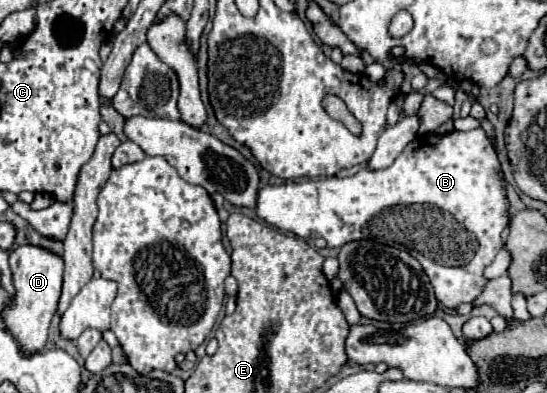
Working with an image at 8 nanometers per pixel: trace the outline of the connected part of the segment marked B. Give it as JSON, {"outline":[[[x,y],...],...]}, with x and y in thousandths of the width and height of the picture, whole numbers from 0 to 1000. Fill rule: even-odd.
{"outline":[[[867,328],[867,333],[823,333],[815,344],[804,344],[797,354],[797,338],[782,338],[782,344],[764,344],[757,359],[750,359],[739,384],[724,399],[724,410],[706,425],[706,430],[695,430],[695,435],[654,435],[651,445],[644,450],[596,450],[596,455],[567,455],[567,461],[527,461],[523,471],[486,471],[472,486],[472,517],[468,517],[468,547],[516,583],[516,588],[530,588],[552,608],[567,608],[567,603],[592,603],[600,628],[625,628],[640,613],[651,613],[651,608],[680,608],[680,613],[691,613],[691,618],[713,618],[720,623],[724,634],[739,634],[742,644],[750,644],[757,659],[768,664],[771,684],[779,690],[790,730],[793,730],[793,746],[797,746],[797,761],[804,771],[812,771],[815,781],[823,786],[834,786],[841,771],[863,771],[885,735],[888,725],[888,710],[881,705],[881,684],[888,674],[896,674],[896,664],[903,664],[907,644],[921,628],[918,618],[918,588],[925,583],[929,562],[932,562],[932,511],[925,501],[925,466],[921,466],[921,450],[918,450],[918,425],[914,425],[914,410],[910,410],[910,394],[907,394],[907,379],[899,369],[899,359],[892,354],[892,344],[885,338],[885,328]]]}

